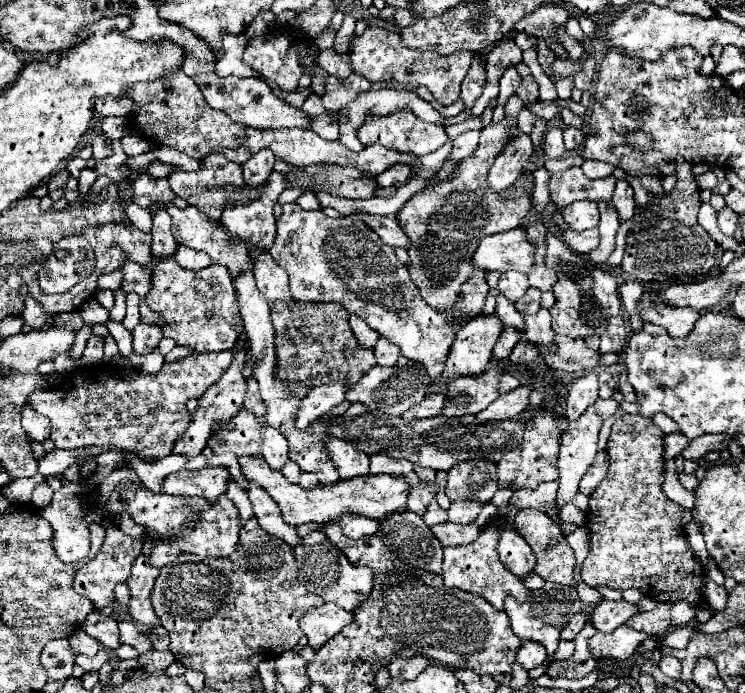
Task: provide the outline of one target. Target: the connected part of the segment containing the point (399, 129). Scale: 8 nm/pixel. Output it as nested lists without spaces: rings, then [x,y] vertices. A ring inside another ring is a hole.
[[[404,108],[396,114],[390,114],[390,116],[376,116],[376,114],[368,114],[364,124],[358,128],[358,138],[364,146],[370,146],[374,142],[386,146],[386,148],[392,148],[392,150],[400,150],[400,152],[412,152],[416,156],[424,156],[424,154],[430,154],[434,152],[436,148],[440,148],[442,144],[448,142],[448,136],[444,132],[444,126],[436,126],[436,124],[428,124],[428,122],[422,122],[420,118],[416,118],[412,114],[412,110]]]

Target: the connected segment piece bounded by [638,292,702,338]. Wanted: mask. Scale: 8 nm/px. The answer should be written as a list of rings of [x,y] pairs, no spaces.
[[[644,292],[638,308],[640,308],[644,322],[652,322],[652,324],[666,328],[668,334],[674,338],[688,336],[688,332],[692,332],[696,320],[702,316],[700,312],[696,312],[692,308],[670,308],[666,304],[660,304],[660,302],[656,302],[654,292]]]

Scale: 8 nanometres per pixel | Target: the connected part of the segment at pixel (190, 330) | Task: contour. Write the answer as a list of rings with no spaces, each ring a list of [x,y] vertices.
[[[174,258],[162,260],[152,274],[148,306],[168,320],[168,324],[162,328],[166,338],[172,338],[180,346],[188,346],[196,352],[232,350],[242,330],[242,316],[232,276],[228,268],[218,264],[194,272],[180,268]]]

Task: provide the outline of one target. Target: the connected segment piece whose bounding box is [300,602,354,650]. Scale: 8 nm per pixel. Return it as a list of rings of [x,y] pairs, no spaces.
[[[328,602],[328,604],[322,604],[320,608],[310,608],[300,618],[300,630],[306,634],[310,648],[320,650],[344,626],[352,624],[352,620],[354,620],[352,612],[346,612],[336,604]]]

